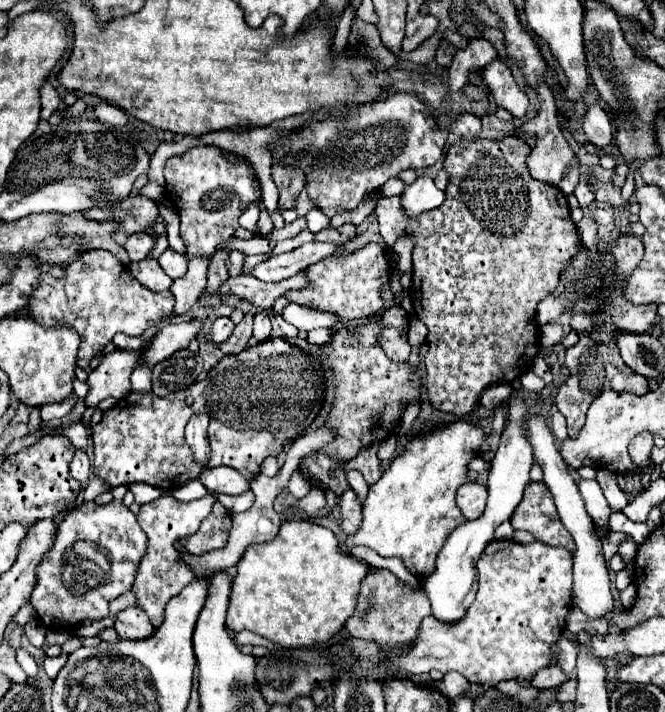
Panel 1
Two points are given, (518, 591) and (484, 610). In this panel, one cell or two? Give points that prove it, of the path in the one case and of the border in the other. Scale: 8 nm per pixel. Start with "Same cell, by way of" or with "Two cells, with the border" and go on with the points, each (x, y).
Same cell, by way of (498, 595)

